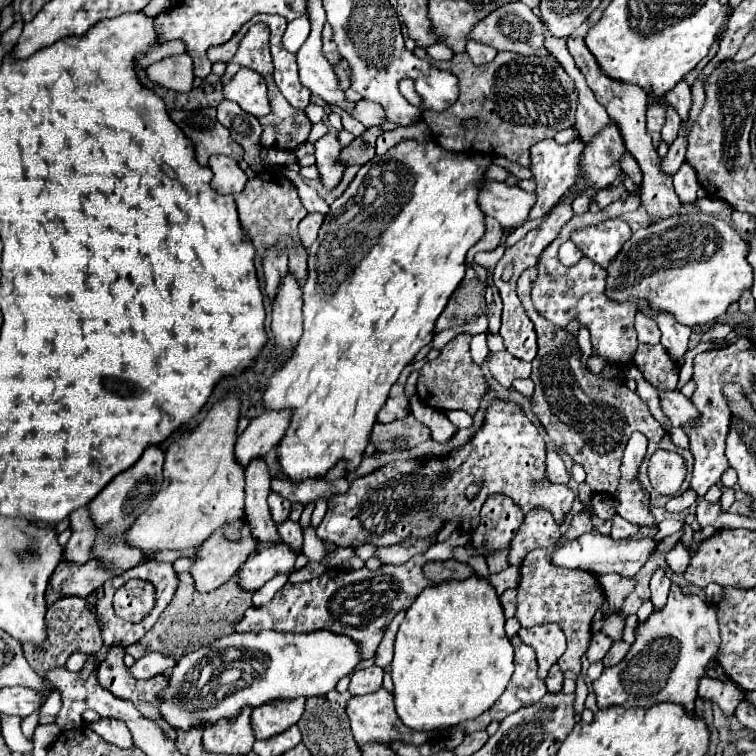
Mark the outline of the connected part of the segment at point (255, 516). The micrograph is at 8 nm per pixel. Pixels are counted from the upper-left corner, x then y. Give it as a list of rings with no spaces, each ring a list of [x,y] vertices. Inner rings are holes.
[[[253,460],[245,468],[245,520],[249,524],[251,538],[257,544],[281,544],[281,536],[271,520],[267,506],[269,488],[269,470],[263,460]]]

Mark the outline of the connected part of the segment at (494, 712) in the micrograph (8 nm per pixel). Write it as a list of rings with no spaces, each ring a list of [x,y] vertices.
[[[519,636],[511,638],[511,644],[515,648],[515,672],[511,682],[507,684],[507,690],[503,692],[503,698],[487,710],[487,714],[481,714],[475,720],[463,722],[459,728],[463,728],[467,734],[475,730],[485,730],[493,720],[503,720],[511,712],[517,712],[523,706],[535,704],[539,698],[547,694],[545,682],[537,678],[537,658],[535,650],[525,646]]]

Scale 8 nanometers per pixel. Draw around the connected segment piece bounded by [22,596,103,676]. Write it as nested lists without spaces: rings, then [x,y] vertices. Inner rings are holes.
[[[71,596],[71,598],[57,600],[49,608],[49,612],[47,612],[47,642],[43,642],[40,649],[32,642],[25,642],[22,644],[22,650],[31,668],[37,674],[45,676],[45,672],[49,672],[51,668],[63,666],[73,652],[97,654],[101,650],[101,646],[103,646],[103,638],[101,638],[101,630],[99,630],[97,622],[95,622],[95,612],[87,608],[83,598]]]

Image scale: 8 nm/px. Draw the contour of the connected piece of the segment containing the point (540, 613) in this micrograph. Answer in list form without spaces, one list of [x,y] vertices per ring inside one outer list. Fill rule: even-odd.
[[[537,548],[533,552],[529,552],[521,564],[521,582],[519,582],[519,604],[517,604],[517,620],[521,622],[523,628],[529,628],[529,626],[537,626],[537,624],[547,624],[547,622],[555,622],[561,626],[561,630],[565,632],[567,636],[567,650],[565,654],[559,658],[559,666],[561,670],[571,670],[577,674],[577,698],[575,698],[575,712],[577,714],[583,714],[585,710],[585,698],[587,698],[587,686],[585,686],[585,680],[581,678],[579,670],[581,670],[581,656],[587,652],[587,646],[589,646],[589,640],[591,640],[591,620],[593,620],[593,614],[597,610],[607,610],[607,600],[603,596],[603,590],[597,582],[597,578],[585,570],[569,570],[569,568],[557,568],[551,564],[549,556],[551,556],[553,548]]]

